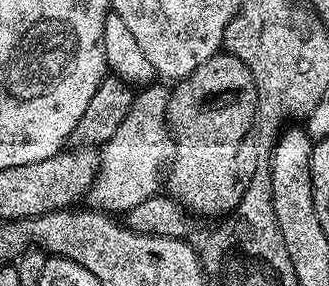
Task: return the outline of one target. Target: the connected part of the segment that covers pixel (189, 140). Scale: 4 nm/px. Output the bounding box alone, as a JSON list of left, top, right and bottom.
[164,54,260,217]

